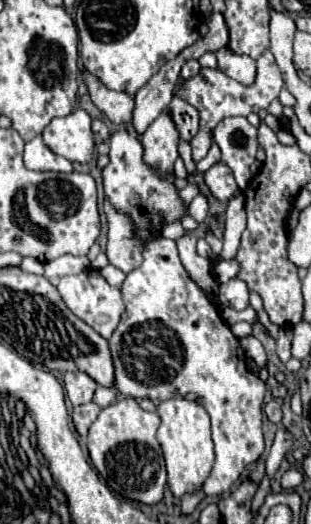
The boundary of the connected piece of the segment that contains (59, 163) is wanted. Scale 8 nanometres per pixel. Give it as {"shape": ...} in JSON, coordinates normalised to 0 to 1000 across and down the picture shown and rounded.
{"shape":[[[119,258],[113,265],[80,273],[80,296],[74,296],[80,319],[106,323],[106,326],[203,326],[203,330],[228,330],[235,315],[177,296],[132,265],[132,258]]]}

